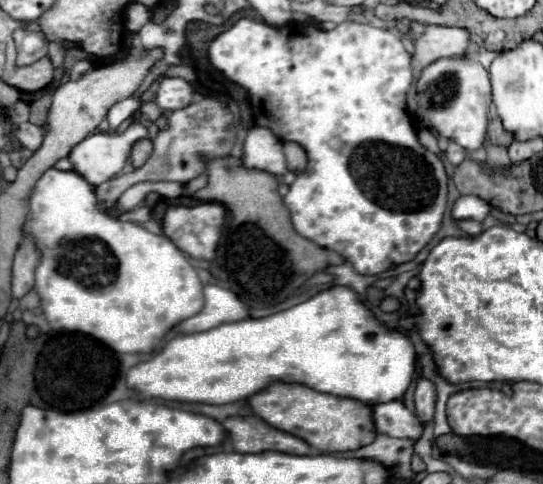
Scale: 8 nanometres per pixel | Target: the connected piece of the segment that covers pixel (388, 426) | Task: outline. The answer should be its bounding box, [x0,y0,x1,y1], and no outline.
[373,401,423,441]

